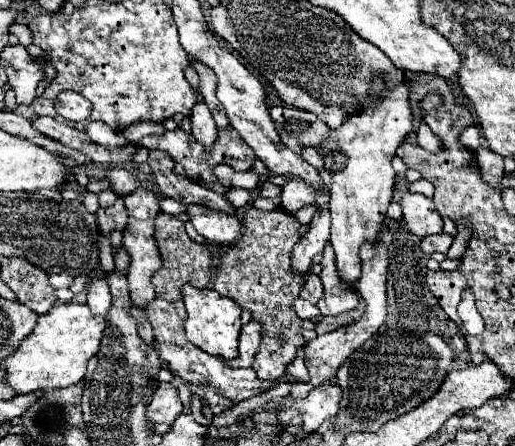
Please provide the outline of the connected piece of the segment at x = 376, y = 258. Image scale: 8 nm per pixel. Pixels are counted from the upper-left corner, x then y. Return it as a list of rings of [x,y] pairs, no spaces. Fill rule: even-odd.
[[[383,229],[377,237],[375,243],[363,243],[361,245],[361,277],[357,279],[357,293],[359,297],[365,301],[365,313],[349,323],[349,325],[343,325],[339,327],[337,331],[333,333],[325,333],[325,335],[319,335],[315,339],[311,339],[307,345],[305,345],[305,365],[309,369],[309,383],[307,387],[313,389],[313,387],[319,387],[323,385],[323,381],[329,381],[337,375],[337,369],[339,365],[357,349],[361,347],[369,337],[373,337],[377,333],[377,329],[383,325],[385,317],[387,317],[387,303],[385,303],[385,281],[387,281],[387,267],[389,267],[389,243],[393,239],[393,233],[389,229]]]

